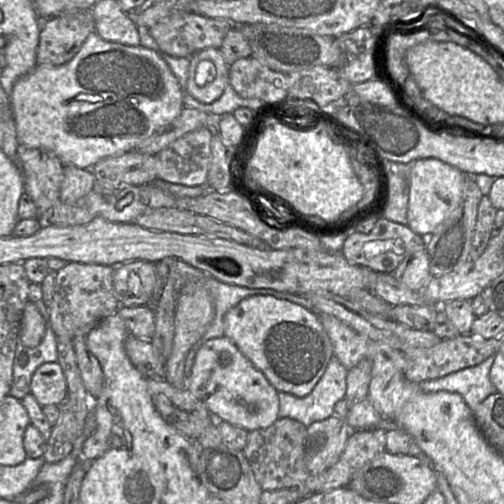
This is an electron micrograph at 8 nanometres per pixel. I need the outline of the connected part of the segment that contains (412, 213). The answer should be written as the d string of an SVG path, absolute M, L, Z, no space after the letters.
M435 158L412 163L407 226L420 236L429 236L449 217L462 200L465 174Z

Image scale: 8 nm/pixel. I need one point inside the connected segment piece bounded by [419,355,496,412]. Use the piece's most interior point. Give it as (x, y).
(473, 383)

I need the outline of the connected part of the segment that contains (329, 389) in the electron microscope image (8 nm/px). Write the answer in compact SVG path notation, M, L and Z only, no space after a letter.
M333 355L323 376L304 397L278 392L280 418L291 418L308 427L334 415L335 405L345 398L347 370Z

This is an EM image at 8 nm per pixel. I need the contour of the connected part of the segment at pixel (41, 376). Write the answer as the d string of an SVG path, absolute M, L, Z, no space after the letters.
M58 362L44 363L32 376L31 393L43 407L59 406L67 398L67 382Z

